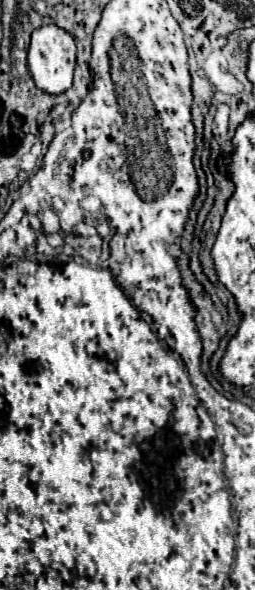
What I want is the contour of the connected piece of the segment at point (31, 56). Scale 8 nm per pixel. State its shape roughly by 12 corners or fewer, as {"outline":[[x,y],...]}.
{"outline":[[64,28],[32,32],[28,70],[42,92],[72,86],[76,44]]}

